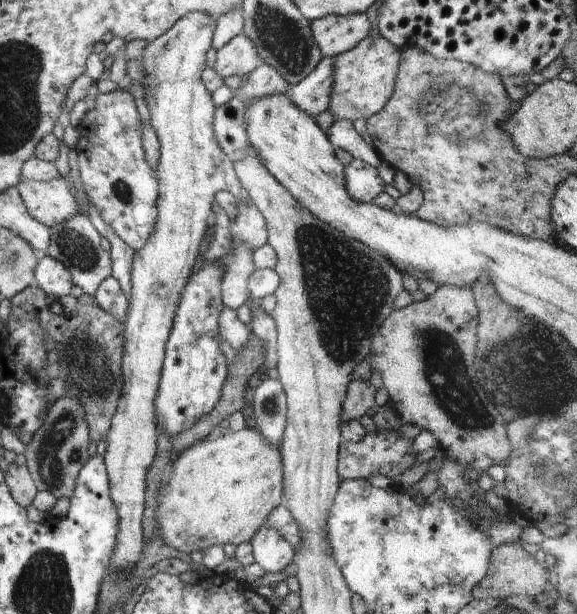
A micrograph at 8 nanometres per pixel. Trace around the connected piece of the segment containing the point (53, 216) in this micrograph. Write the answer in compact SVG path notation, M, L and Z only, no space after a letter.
M60 176L49 182L21 179L17 184L21 200L31 218L48 227L73 218L78 212L73 187L68 176Z

